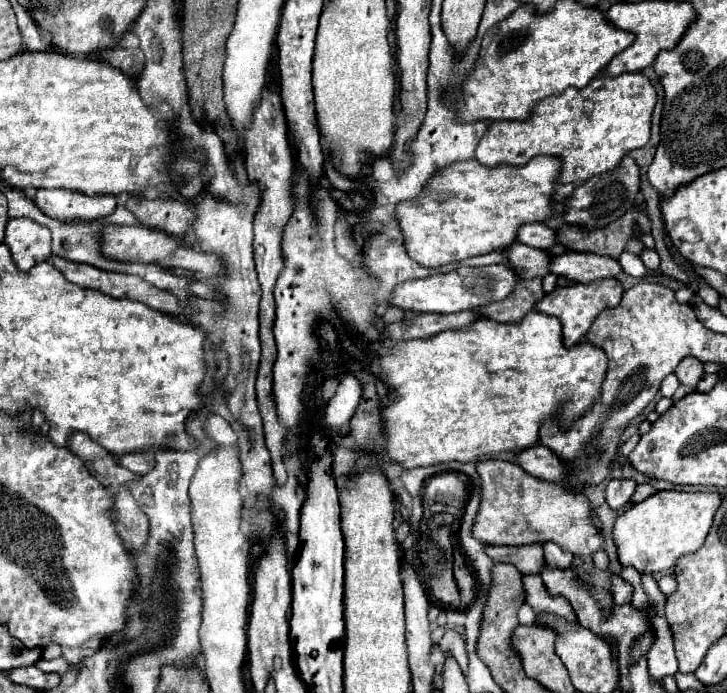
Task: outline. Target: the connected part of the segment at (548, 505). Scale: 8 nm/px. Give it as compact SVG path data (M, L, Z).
M477 461L477 473L481 477L481 505L471 533L475 539L487 545L543 545L547 541L555 541L565 551L583 555L585 563L581 571L583 575L591 573L591 555L603 547L603 537L591 519L589 501L585 495L573 495L551 481L537 479L525 473L517 463L509 461Z

